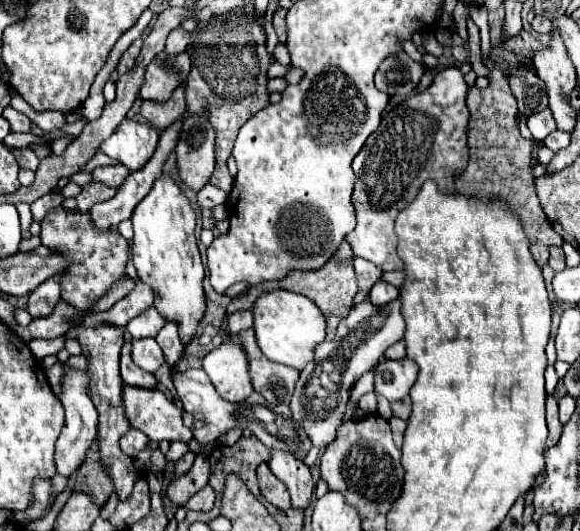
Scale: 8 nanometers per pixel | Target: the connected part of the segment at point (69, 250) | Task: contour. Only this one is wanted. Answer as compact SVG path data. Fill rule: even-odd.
M62 208L50 210L40 224L42 224L40 232L42 244L64 252L64 256L72 260L72 266L68 266L66 274L62 276L62 298L80 310L88 310L92 302L98 296L102 296L110 288L110 284L122 278L122 274L126 272L128 242L116 230L108 232L96 230L88 214L68 212Z

